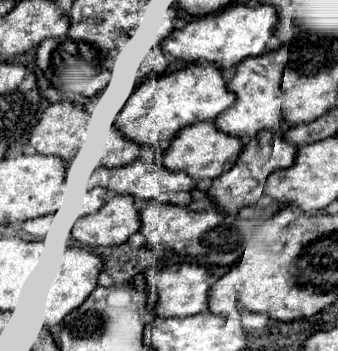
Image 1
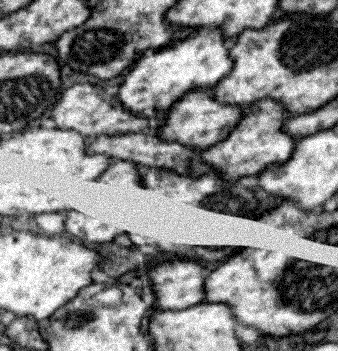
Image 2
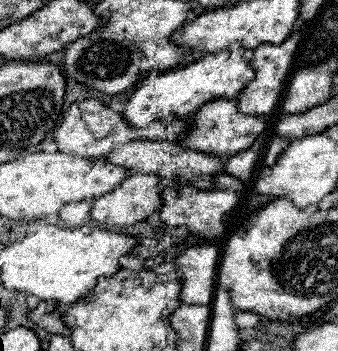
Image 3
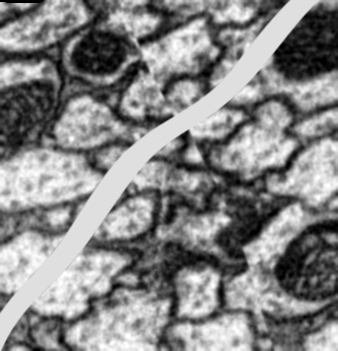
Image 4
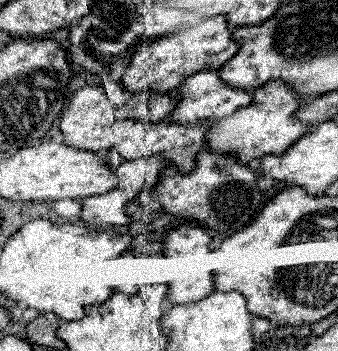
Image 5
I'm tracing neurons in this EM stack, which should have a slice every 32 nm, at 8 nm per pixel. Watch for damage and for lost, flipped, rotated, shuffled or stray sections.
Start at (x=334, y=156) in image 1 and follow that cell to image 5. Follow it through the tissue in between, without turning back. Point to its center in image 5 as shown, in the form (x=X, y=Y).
(x=316, y=162)

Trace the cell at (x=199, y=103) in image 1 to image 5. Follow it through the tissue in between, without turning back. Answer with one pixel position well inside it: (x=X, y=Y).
(x=163, y=66)

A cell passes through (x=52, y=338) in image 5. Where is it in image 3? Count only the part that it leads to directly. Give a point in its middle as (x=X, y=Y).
(x=49, y=314)

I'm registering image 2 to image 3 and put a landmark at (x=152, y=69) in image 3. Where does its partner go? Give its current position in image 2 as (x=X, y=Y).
(x=149, y=48)

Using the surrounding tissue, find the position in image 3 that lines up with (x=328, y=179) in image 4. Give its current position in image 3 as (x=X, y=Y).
(x=323, y=178)

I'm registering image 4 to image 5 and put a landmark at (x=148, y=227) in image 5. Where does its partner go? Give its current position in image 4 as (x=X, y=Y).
(x=162, y=261)

